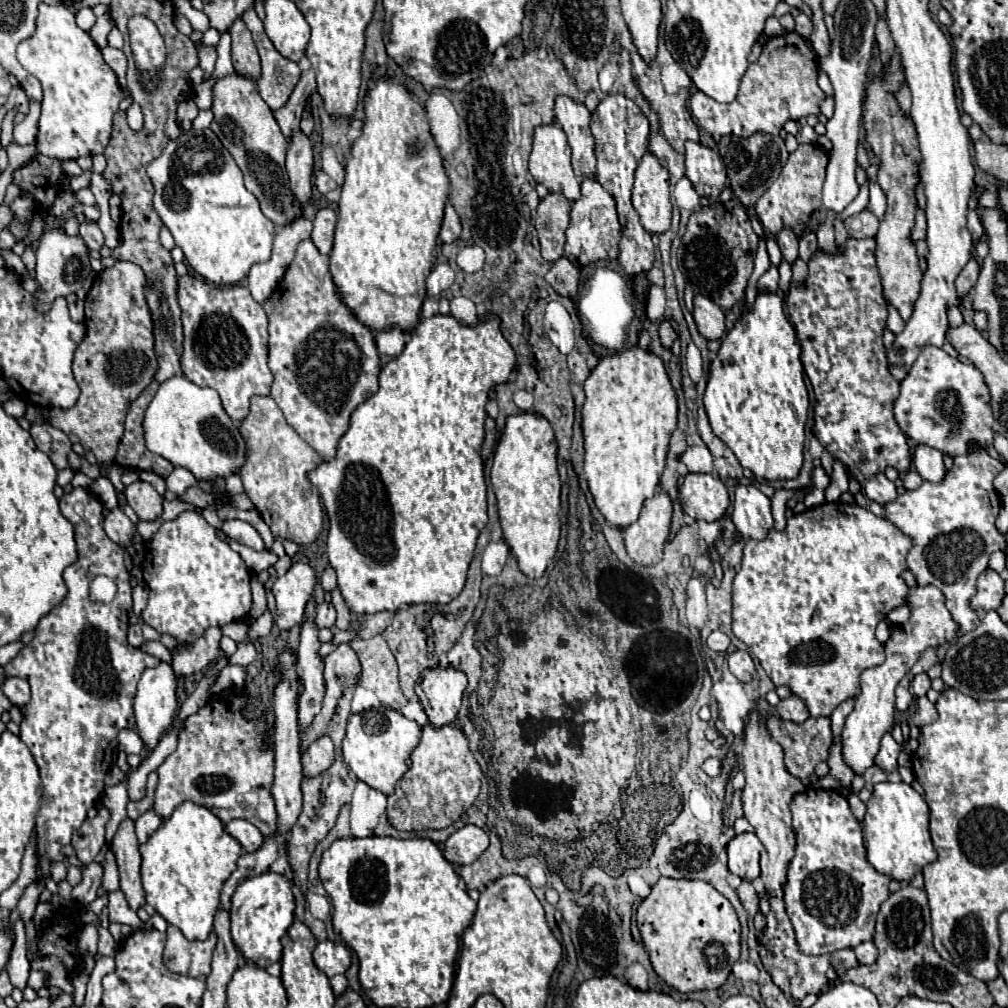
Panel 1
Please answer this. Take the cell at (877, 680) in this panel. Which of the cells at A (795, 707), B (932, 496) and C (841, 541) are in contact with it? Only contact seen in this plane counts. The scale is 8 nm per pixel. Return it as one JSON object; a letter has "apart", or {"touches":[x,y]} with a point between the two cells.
{"A":"apart","B":{"touches":[944,604]},"C":{"touches":[871,668]}}

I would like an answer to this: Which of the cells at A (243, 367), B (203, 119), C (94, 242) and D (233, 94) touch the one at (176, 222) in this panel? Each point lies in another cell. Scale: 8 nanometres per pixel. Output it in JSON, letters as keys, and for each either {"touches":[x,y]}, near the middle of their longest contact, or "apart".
{"A":{"touches":[212,283]},"B":{"touches":[200,129]},"C":"apart","D":{"touches":[243,177]}}

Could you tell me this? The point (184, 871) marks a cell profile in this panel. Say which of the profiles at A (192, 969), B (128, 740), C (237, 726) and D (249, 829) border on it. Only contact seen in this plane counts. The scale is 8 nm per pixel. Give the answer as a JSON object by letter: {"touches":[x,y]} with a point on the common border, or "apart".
{"A":{"touches":[185,936]},"B":"apart","C":{"touches":[197,804]},"D":{"touches":[234,838]}}

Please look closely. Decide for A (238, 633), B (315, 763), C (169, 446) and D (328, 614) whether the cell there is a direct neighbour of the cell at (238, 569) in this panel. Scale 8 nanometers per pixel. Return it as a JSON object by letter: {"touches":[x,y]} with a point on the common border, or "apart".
{"A":{"touches":[231,622]},"B":"apart","C":"apart","D":"apart"}

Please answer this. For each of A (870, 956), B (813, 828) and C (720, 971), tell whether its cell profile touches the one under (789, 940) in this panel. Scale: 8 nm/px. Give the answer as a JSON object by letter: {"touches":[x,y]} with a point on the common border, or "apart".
{"A":{"touches":[856,956]},"B":{"touches":[805,952]},"C":"apart"}

